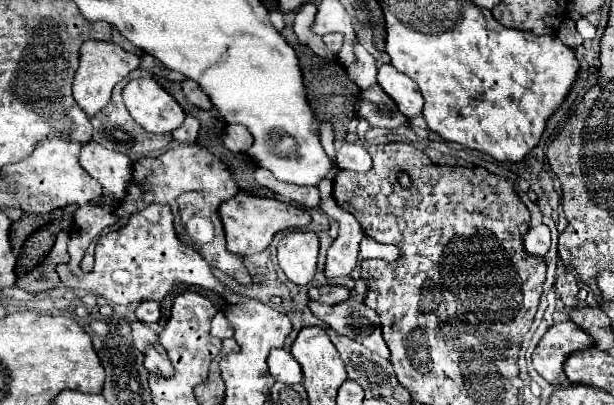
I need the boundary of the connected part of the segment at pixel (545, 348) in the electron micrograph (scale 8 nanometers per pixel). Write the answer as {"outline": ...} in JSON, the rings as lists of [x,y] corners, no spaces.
{"outline":[[[559,322],[553,324],[547,334],[541,338],[539,346],[533,352],[533,368],[551,384],[563,384],[563,364],[565,360],[579,350],[587,350],[595,346],[595,340],[579,328],[575,322]]]}

